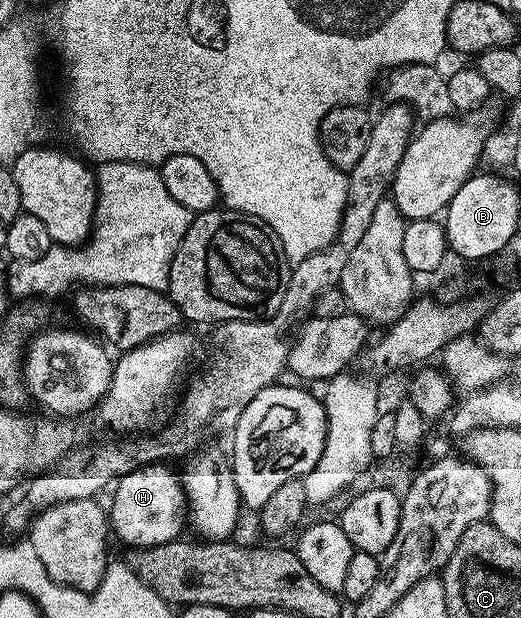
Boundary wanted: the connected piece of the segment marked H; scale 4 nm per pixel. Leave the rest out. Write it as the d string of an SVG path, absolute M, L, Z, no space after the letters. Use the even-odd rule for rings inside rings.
M164 462L147 464L138 470L130 470L130 474L119 477L112 492L112 505L107 505L106 515L110 525L110 532L124 544L129 544L129 549L152 548L168 544L171 540L181 539L183 528L186 528L186 513L188 501L184 498L184 486L180 483L180 477L174 471L168 469Z

